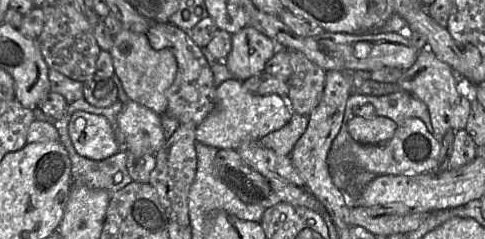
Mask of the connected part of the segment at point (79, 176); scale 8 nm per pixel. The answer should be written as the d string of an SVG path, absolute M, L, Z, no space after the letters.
M66 113L51 125L58 131L60 142L67 150L71 162L71 186L83 185L114 194L132 182L126 167L125 151L119 150L116 154L99 161L80 156L68 134L69 119L70 116Z

